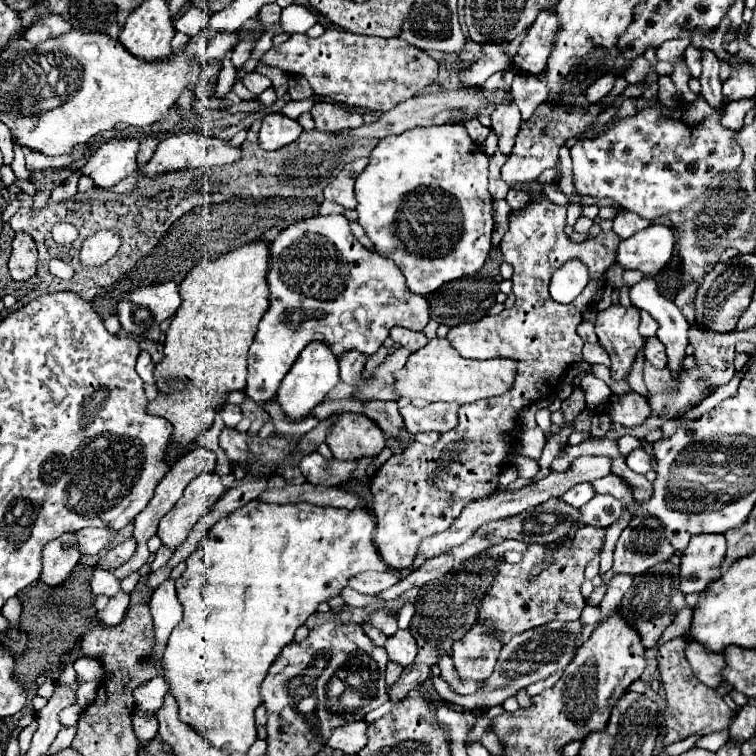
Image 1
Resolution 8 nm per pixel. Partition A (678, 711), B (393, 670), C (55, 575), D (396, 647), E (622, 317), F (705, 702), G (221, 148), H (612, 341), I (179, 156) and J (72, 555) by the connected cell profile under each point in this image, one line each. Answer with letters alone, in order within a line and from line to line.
A F
B
C J
D
E H
G I

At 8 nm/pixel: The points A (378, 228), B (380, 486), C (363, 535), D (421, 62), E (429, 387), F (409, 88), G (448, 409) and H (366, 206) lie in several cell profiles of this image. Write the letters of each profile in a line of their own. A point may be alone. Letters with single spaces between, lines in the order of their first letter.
A H
B
C
D F
E
G

